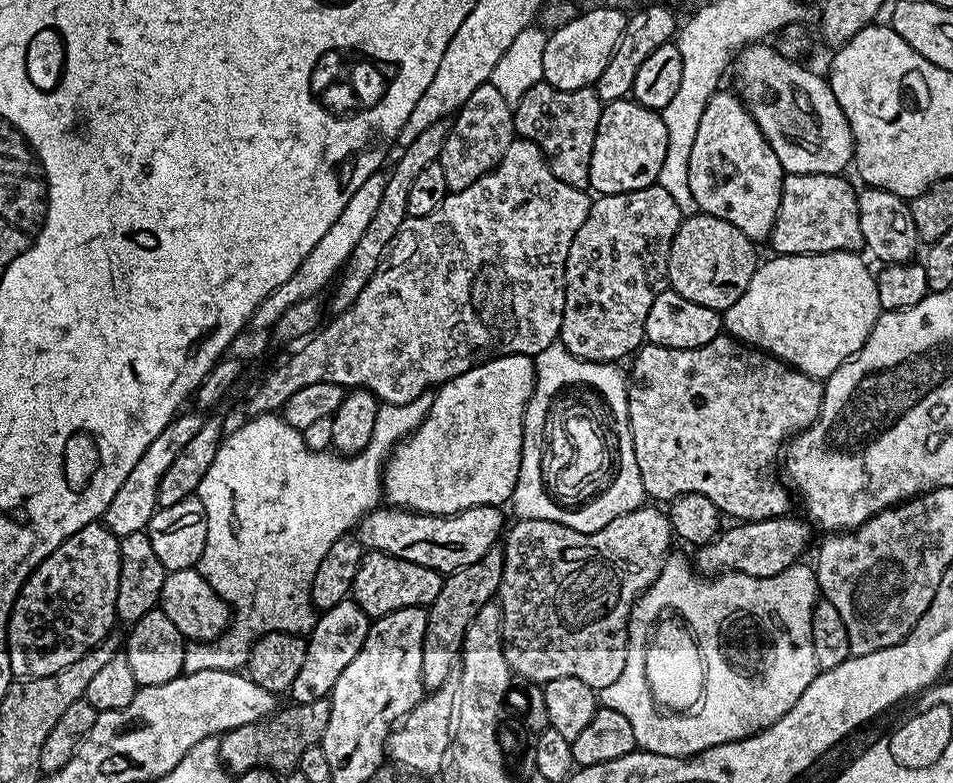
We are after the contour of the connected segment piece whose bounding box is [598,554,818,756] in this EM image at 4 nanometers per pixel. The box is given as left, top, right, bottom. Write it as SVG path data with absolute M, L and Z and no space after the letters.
M669 555L664 562L664 569L660 571L660 584L654 581L649 588L652 600L648 600L648 612L652 612L652 604L656 604L656 608L663 608L665 612L674 610L677 613L673 613L692 629L704 660L702 706L691 714L656 716L658 705L652 697L646 676L645 649L650 640L644 637L644 628L636 628L636 636L628 636L628 653L626 666L622 668L622 678L618 678L618 682L610 682L610 686L598 692L598 700L603 707L618 710L618 714L624 715L630 722L637 749L663 756L696 756L714 746L745 740L747 736L774 726L778 718L786 715L794 702L802 698L806 686L814 682L818 671L814 642L810 638L810 622L818 599L818 585L815 571L809 565L807 568L804 562L797 562L782 570L782 574L774 574L770 578L754 578L737 572L705 578L693 571L690 564L689 568L682 557Z

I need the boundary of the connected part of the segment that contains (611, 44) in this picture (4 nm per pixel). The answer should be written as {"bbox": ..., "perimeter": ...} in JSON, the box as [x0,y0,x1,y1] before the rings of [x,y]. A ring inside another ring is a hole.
{"bbox":[542,6,628,90],"perimeter":[[[592,6],[589,9],[589,12],[581,11],[564,25],[551,29],[542,57],[543,83],[558,90],[591,88],[602,70],[606,70],[606,62],[610,62],[626,30],[628,16],[623,8]]]}

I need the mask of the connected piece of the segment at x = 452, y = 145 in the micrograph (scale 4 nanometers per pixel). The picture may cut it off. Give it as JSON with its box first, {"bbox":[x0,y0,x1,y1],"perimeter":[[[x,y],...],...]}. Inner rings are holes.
{"bbox":[438,82,514,192],"perimeter":[[[491,82],[478,86],[470,94],[451,121],[446,146],[442,146],[438,161],[446,174],[449,192],[461,192],[466,190],[466,186],[474,186],[478,178],[482,178],[496,167],[496,163],[502,158],[502,154],[506,154],[514,139],[513,111],[513,105],[508,104],[506,98],[502,98],[500,91],[494,90]]]}

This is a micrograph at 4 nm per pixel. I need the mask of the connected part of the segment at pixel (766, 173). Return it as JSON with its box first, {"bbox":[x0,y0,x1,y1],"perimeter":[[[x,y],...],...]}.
{"bbox":[690,90,784,242],"perimeter":[[[718,90],[706,102],[706,110],[698,122],[698,134],[694,134],[694,147],[690,150],[690,194],[694,194],[697,209],[705,216],[722,218],[730,226],[738,226],[746,238],[753,242],[767,241],[778,218],[778,206],[782,202],[784,167],[778,162],[778,154],[770,150],[770,142],[754,122],[748,105],[735,91]]]}

